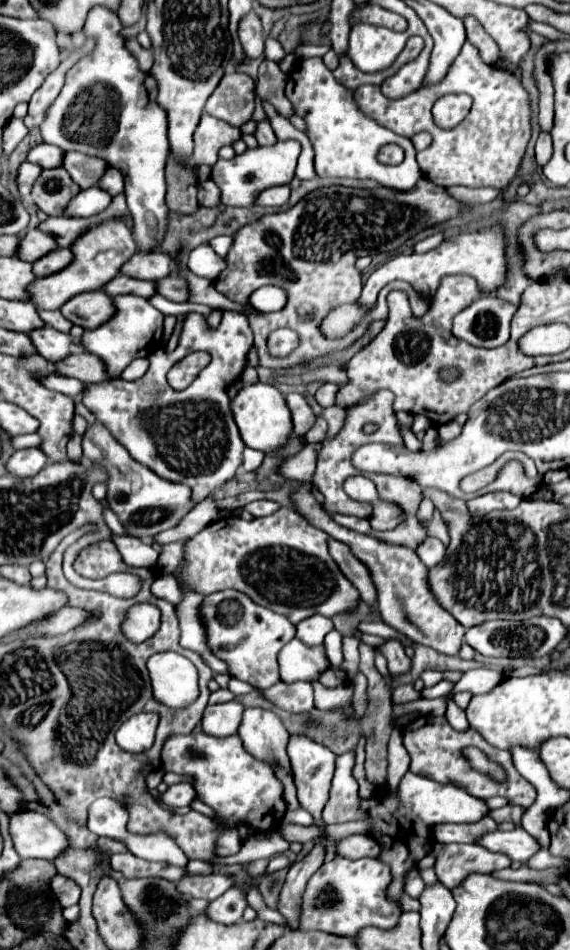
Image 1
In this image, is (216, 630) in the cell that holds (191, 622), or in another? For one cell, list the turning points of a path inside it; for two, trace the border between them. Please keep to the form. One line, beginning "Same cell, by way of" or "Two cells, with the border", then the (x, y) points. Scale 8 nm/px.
Two cells, with the border (204, 596), (199, 607), (199, 613), (207, 634), (206, 644), (216, 658), (227, 664), (227, 674)

